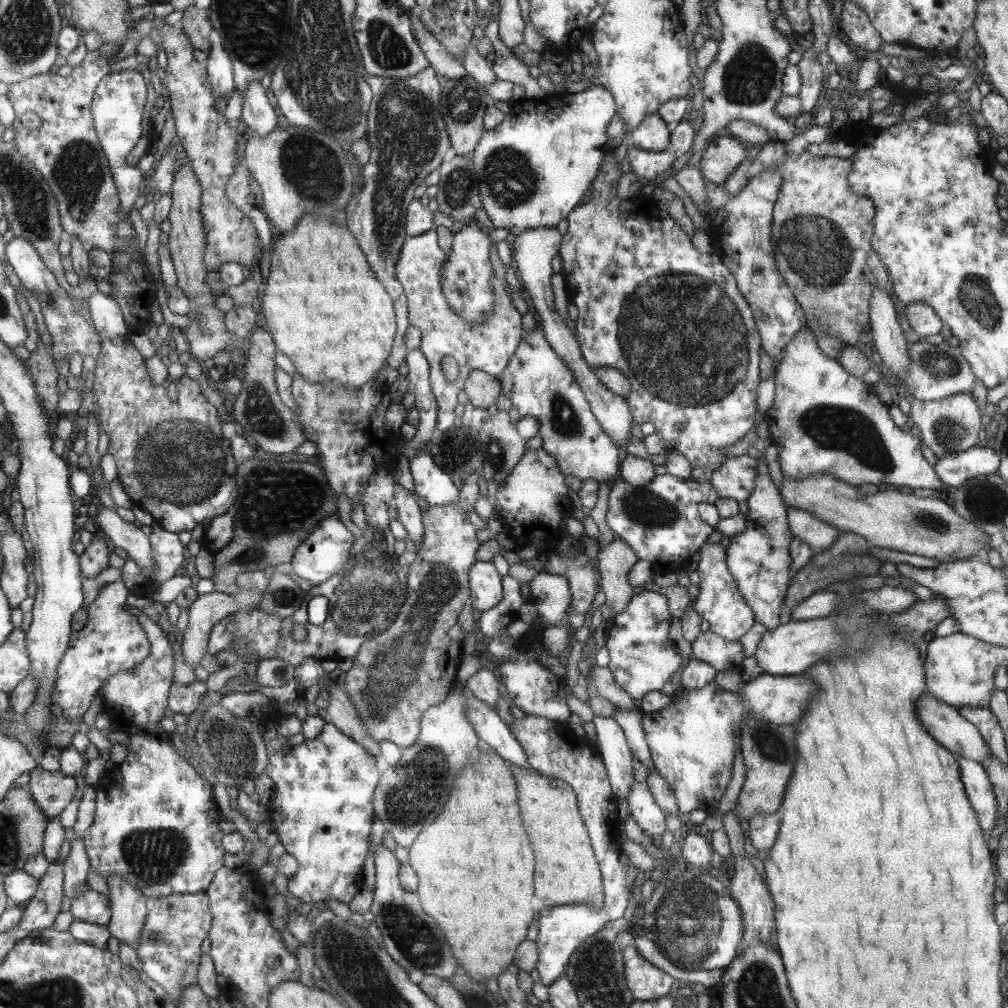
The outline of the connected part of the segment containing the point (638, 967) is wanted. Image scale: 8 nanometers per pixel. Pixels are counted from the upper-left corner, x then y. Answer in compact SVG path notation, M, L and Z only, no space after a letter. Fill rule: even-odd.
M631 941L623 949L623 959L624 978L634 1000L661 999L672 990L672 976L666 971L662 972L662 969L658 970L657 965L646 960Z

